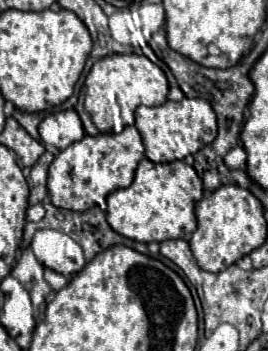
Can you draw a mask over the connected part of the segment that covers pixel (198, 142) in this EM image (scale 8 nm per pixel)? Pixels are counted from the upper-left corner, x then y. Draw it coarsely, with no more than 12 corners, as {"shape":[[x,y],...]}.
{"shape":[[207,99],[141,105],[135,127],[153,163],[197,153],[217,137]]}

